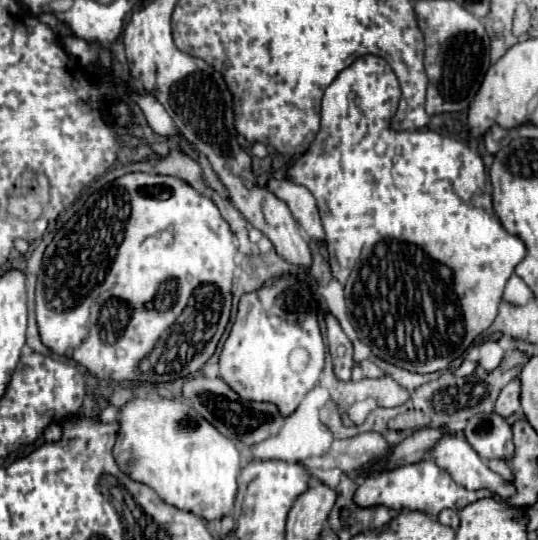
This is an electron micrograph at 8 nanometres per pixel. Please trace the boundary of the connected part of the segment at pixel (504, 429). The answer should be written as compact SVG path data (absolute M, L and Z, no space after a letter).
M497 413L471 417L467 427L463 429L463 437L479 453L481 459L507 461L515 451L511 425L507 423L505 417L499 417Z

